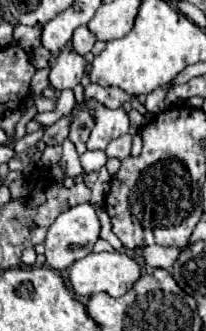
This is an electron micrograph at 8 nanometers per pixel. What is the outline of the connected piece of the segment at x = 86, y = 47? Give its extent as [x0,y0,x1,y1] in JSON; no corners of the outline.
[71,26,95,56]

